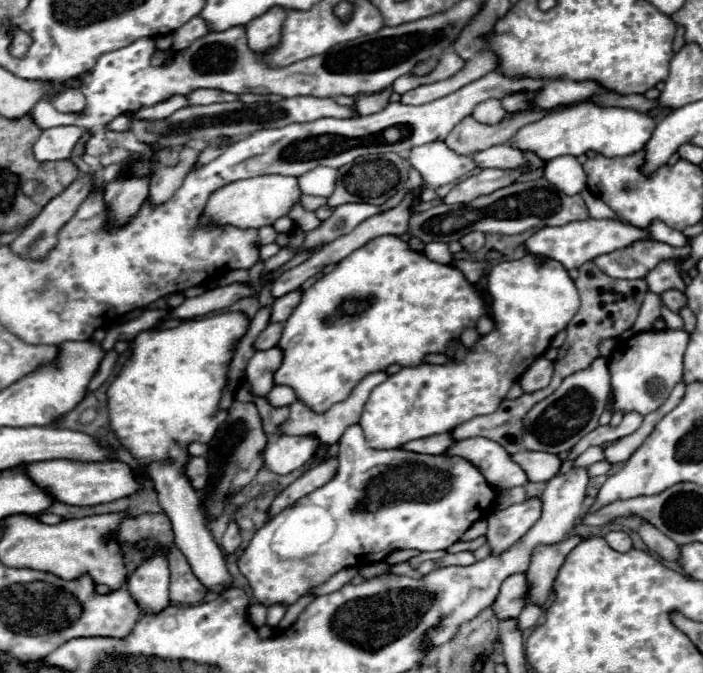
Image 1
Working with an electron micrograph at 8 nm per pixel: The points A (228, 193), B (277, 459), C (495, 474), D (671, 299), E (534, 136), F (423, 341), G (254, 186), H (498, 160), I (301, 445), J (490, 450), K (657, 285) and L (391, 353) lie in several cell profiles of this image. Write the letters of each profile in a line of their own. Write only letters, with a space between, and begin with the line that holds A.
A G
B I
C J
D
E
F L
H
K

